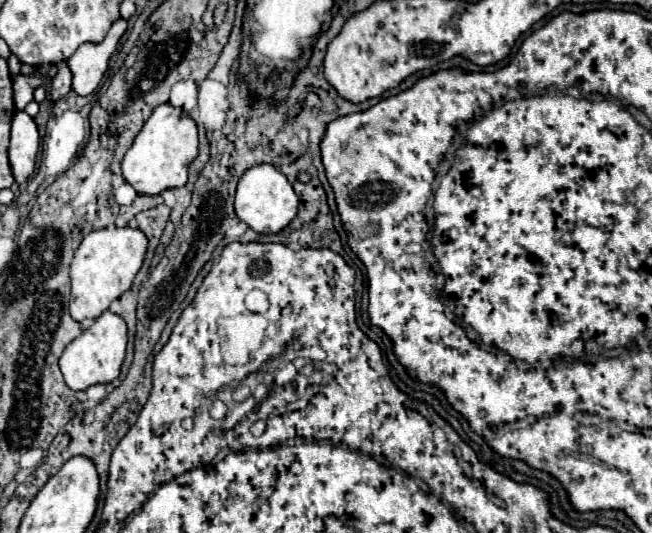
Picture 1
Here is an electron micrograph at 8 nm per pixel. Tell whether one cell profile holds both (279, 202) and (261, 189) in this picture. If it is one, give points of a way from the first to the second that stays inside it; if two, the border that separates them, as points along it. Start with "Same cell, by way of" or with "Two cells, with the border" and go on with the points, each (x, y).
Same cell, by way of (279, 204)

